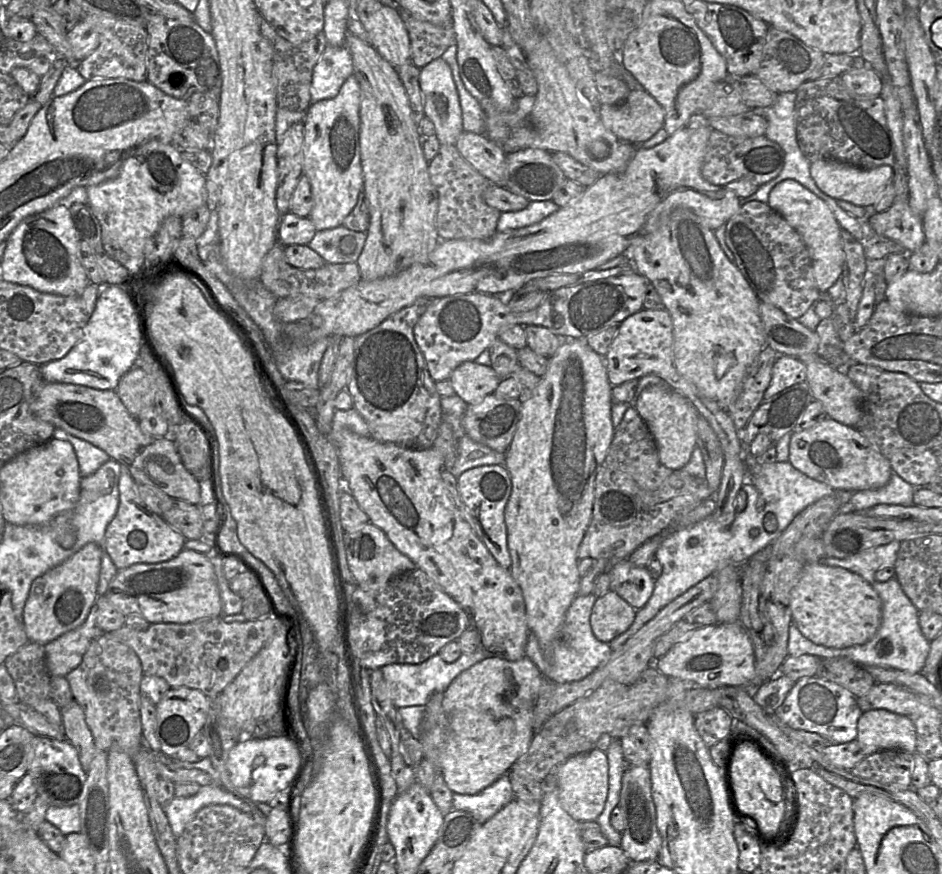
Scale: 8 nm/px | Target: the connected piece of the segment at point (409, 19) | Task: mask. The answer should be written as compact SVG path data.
M399 8L401 18L410 38L411 61L422 69L428 63L442 56L446 49L456 44L452 21L444 25L418 19L409 11Z

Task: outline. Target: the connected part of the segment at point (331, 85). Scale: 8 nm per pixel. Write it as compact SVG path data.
M327 45L313 69L311 103L336 97L345 80L353 74L349 49L346 46Z

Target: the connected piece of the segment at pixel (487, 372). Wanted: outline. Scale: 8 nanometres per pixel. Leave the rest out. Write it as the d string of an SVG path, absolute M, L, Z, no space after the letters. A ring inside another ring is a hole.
M465 361L453 370L448 380L455 394L469 405L494 393L501 378L491 366Z

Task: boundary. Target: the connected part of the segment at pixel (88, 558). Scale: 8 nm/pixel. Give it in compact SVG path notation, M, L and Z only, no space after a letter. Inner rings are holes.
M87 543L65 562L32 582L22 619L30 642L46 645L84 623L99 597L102 551L101 545Z

